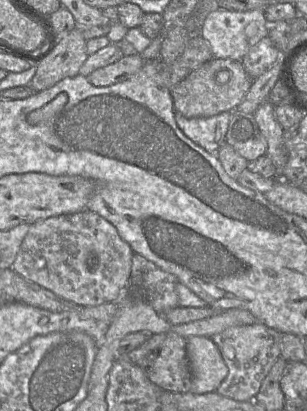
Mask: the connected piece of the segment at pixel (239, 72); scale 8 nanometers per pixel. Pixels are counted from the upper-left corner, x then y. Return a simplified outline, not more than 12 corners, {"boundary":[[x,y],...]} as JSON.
{"boundary":[[213,57],[171,88],[175,112],[233,112],[251,87],[242,61]]}

